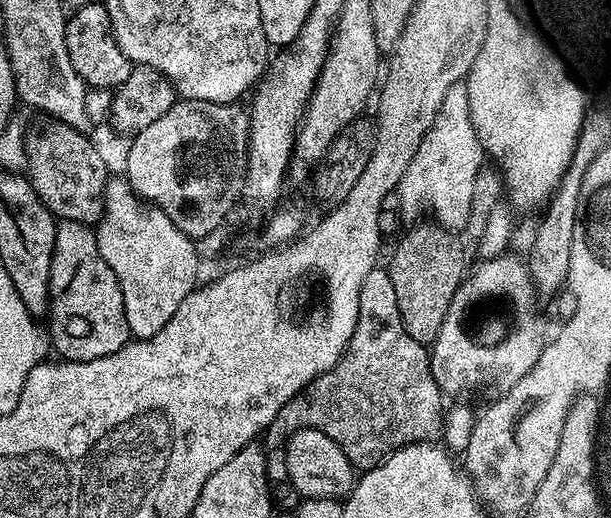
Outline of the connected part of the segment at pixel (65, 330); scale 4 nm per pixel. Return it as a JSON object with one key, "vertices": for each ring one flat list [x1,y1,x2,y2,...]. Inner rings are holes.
{"vertices":[[58,221,49,272,47,334,62,359,90,362,119,352,130,341,129,325,115,272,99,256,97,235,86,223]]}

